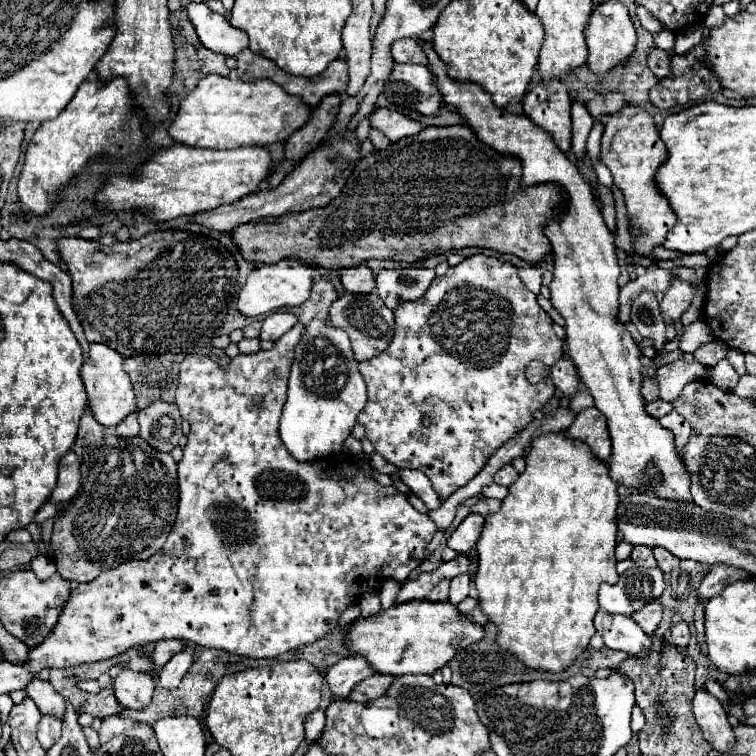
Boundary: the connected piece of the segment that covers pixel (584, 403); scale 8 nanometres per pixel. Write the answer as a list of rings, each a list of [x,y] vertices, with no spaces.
[[[579,383],[579,389],[571,395],[571,403],[569,403],[569,407],[571,407],[575,413],[579,413],[581,409],[591,407],[591,405],[593,405],[593,399],[591,399],[587,387],[585,387],[583,383]]]

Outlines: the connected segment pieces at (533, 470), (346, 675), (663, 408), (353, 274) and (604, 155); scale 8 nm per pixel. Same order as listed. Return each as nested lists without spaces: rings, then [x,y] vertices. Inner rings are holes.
[[[547,433],[533,439],[529,451],[525,453],[527,467],[523,473],[519,473],[517,481],[509,485],[509,495],[501,501],[501,509],[493,515],[485,517],[485,525],[481,531],[481,539],[477,541],[477,553],[479,553],[479,569],[475,575],[475,585],[479,591],[479,607],[491,617],[491,621],[497,625],[499,635],[497,643],[513,653],[517,659],[521,659],[531,669],[543,669],[549,673],[561,673],[577,655],[581,655],[589,647],[589,639],[595,633],[593,617],[599,609],[597,603],[597,591],[601,583],[617,583],[619,575],[615,571],[615,545],[617,545],[617,505],[619,505],[619,493],[617,483],[609,475],[609,467],[597,459],[589,447],[577,439],[567,437],[565,433]]]
[[[351,655],[329,667],[325,679],[333,693],[333,699],[347,699],[347,695],[353,691],[353,687],[367,677],[373,675],[373,667],[365,661],[365,657]]]
[[[653,401],[653,403],[647,403],[645,405],[645,413],[647,415],[651,415],[651,417],[655,417],[655,419],[661,419],[663,415],[667,415],[667,413],[671,413],[671,403],[667,403],[667,401]]]
[[[359,265],[341,271],[341,283],[347,293],[371,293],[375,289],[375,275],[369,267]]]
[[[629,103],[617,113],[607,117],[603,139],[601,139],[601,161],[609,167],[615,187],[619,187],[625,195],[627,215],[631,223],[641,229],[639,239],[633,239],[633,247],[637,253],[645,257],[651,257],[653,247],[665,241],[667,231],[675,223],[675,217],[667,205],[667,199],[663,195],[657,195],[659,191],[653,181],[655,171],[663,163],[665,157],[667,157],[667,147],[659,137],[653,117],[645,109]]]

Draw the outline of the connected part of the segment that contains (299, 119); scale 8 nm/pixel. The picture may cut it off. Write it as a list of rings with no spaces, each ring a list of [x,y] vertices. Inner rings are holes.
[[[221,75],[203,77],[197,87],[179,101],[179,111],[169,125],[173,141],[187,147],[201,149],[235,149],[249,145],[273,145],[285,141],[293,131],[307,123],[311,107],[305,107],[301,99],[289,97],[281,87],[269,79],[245,83],[241,79],[229,79]]]

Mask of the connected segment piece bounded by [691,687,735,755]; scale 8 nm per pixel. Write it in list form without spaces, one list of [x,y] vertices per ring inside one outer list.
[[[703,687],[695,691],[691,705],[693,705],[693,715],[705,739],[711,743],[713,749],[719,751],[719,755],[727,753],[729,747],[735,743],[735,735],[733,735],[733,729],[729,725],[723,705]]]

